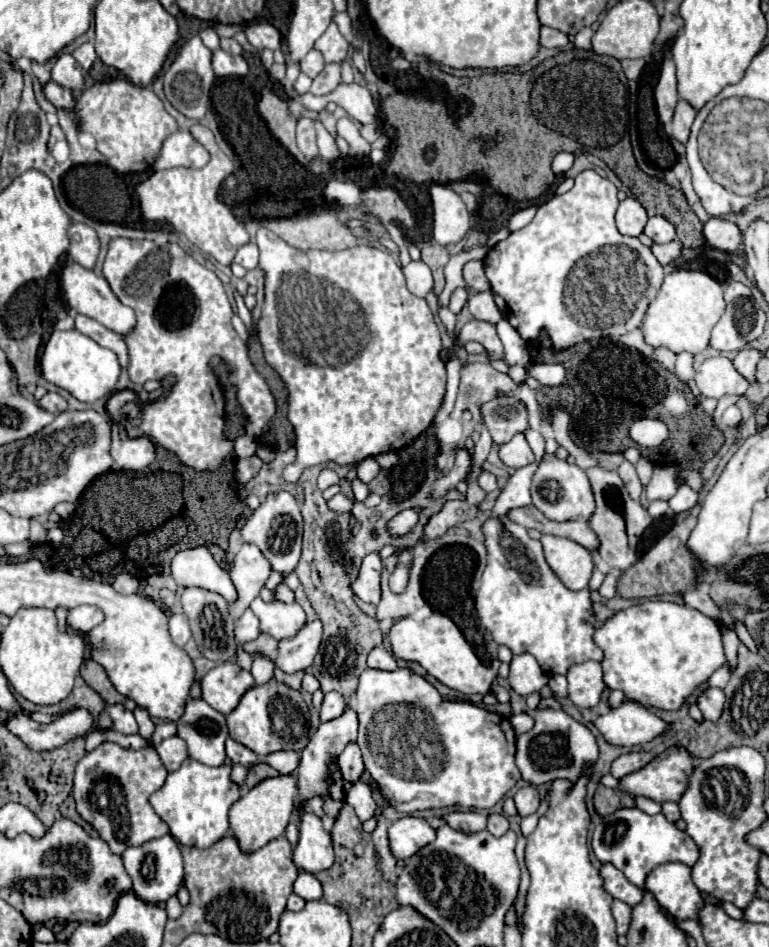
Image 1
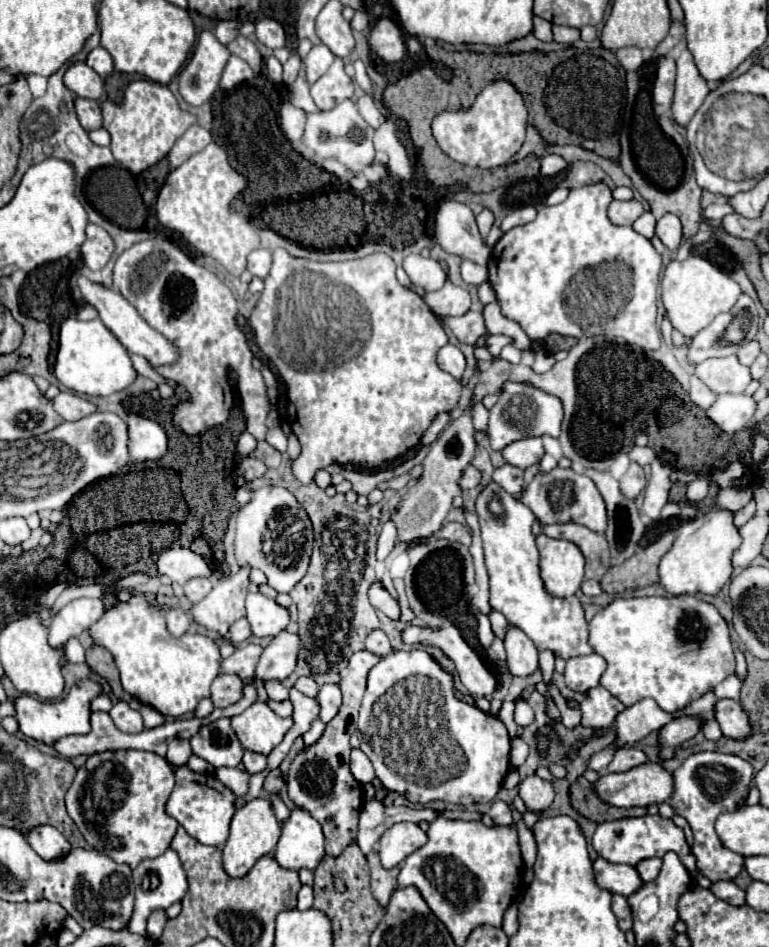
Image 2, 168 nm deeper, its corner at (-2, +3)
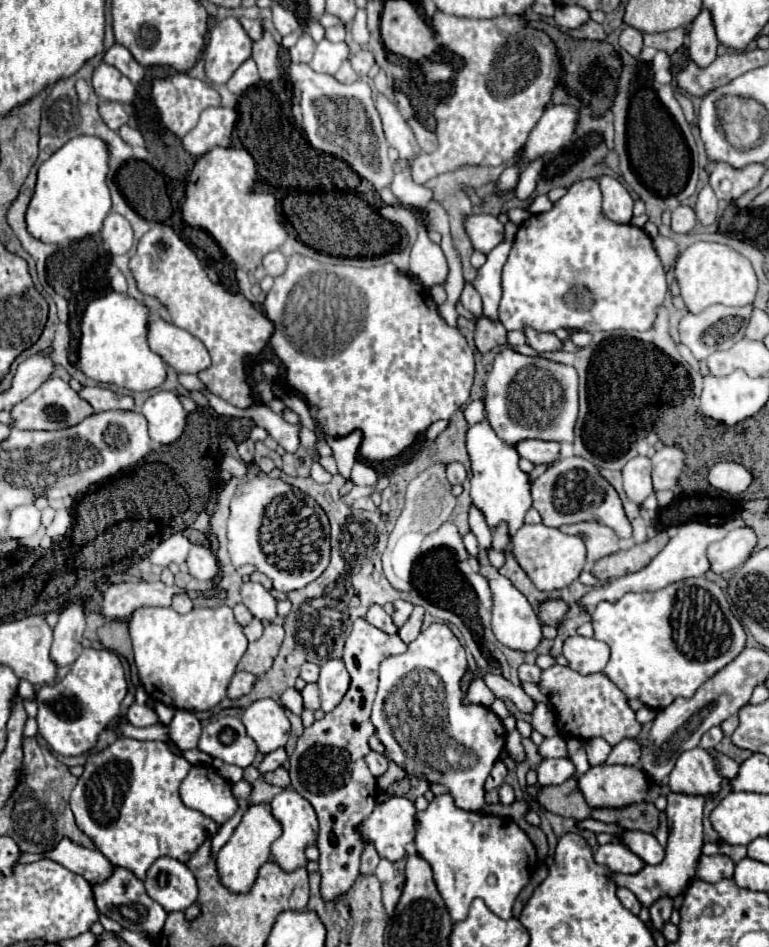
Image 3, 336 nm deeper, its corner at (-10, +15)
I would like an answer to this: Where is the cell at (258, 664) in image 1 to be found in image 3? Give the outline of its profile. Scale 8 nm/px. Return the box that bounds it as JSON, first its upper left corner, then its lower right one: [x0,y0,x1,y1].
[280,687,304,715]

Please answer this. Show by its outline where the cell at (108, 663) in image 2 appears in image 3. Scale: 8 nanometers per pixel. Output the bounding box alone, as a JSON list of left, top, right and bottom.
[98,621,132,665]

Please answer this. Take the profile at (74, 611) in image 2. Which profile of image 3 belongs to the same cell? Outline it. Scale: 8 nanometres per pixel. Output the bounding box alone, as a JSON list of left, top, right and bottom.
[50,601,86,667]

